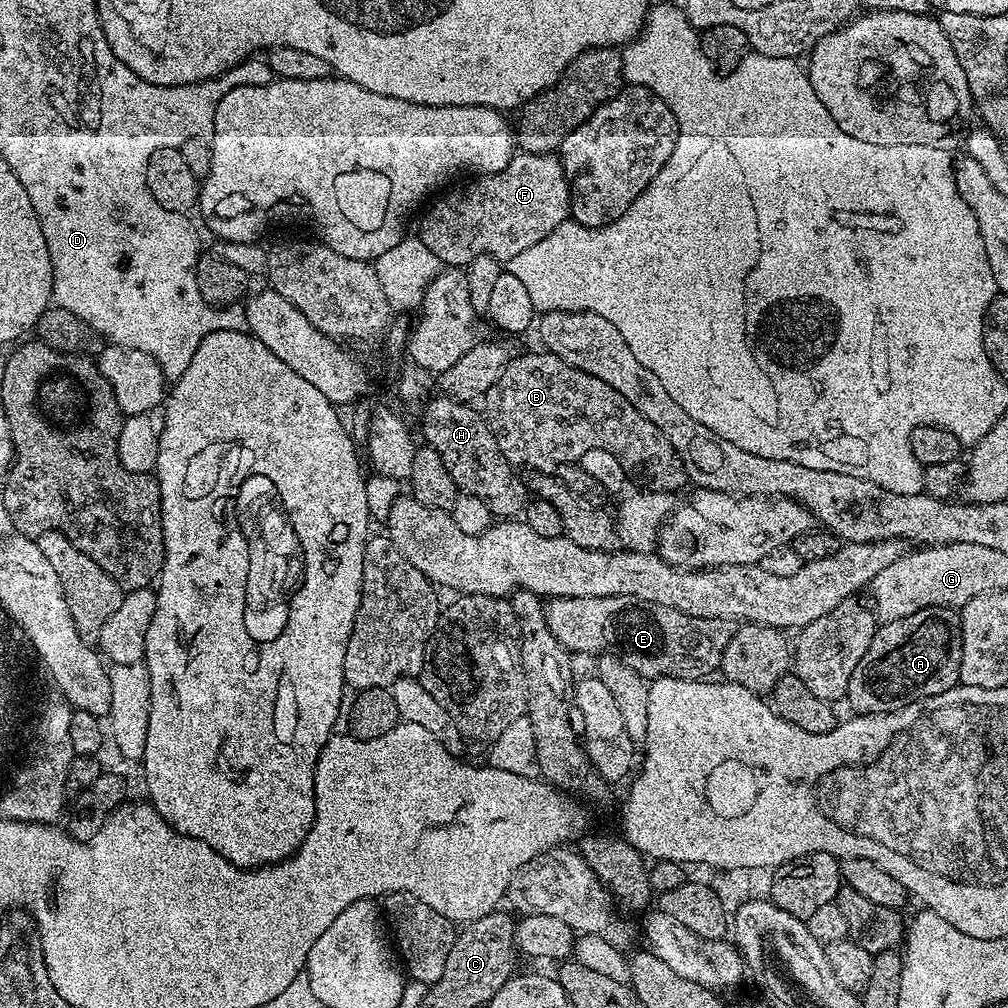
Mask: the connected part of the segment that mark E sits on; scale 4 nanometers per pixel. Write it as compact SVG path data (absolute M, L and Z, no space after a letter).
M558 596L547 601L546 615L550 634L554 634L554 638L558 638L558 642L562 647L567 648L569 653L596 652L595 654L604 654L610 650L611 655L625 660L639 676L644 677L649 682L659 680L662 676L682 678L683 680L702 680L711 677L713 675L711 672L714 670L717 671L720 668L724 651L734 631L734 624L731 620L723 620L722 618L694 618L690 614L682 614L682 610L670 610L670 606L658 606L658 602L636 600L633 596L611 596L610 598L570 598L569 596Z

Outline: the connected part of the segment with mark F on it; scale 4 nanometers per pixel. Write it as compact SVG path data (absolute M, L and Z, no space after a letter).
M520 152L513 156L505 170L498 174L475 177L472 182L460 186L438 199L425 214L418 238L430 252L447 267L465 267L474 258L492 256L501 262L513 260L522 250L538 246L542 238L550 235L569 219L572 211L570 186L562 170L562 162L556 154L530 154Z

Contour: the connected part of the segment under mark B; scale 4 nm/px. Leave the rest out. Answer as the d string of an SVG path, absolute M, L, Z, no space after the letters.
M539 350L528 352L525 356L513 355L502 370L498 382L490 386L488 395L483 401L482 415L488 421L488 429L494 434L502 454L514 466L525 464L525 469L534 472L555 473L561 464L574 464L580 461L586 450L610 450L618 462L622 462L622 470L627 472L633 481L641 480L645 489L653 492L679 493L683 484L689 483L682 458L666 442L666 434L650 422L614 386L606 386L602 378L594 378L594 374L586 374L558 358L553 352Z

